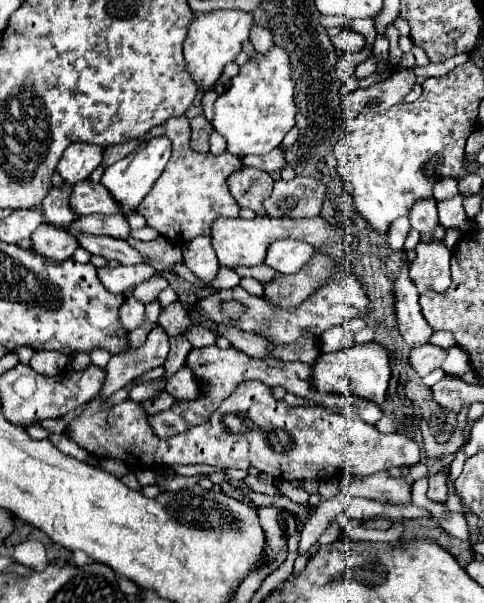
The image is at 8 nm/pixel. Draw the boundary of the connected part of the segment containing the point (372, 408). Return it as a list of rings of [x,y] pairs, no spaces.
[[[206,346],[206,348],[198,348],[192,350],[186,358],[186,364],[194,370],[196,376],[200,376],[202,380],[206,380],[206,394],[202,394],[202,398],[198,398],[198,402],[182,402],[182,404],[174,404],[172,408],[168,408],[166,412],[158,412],[150,418],[150,424],[154,426],[154,432],[160,438],[168,438],[174,436],[178,432],[188,430],[190,426],[198,426],[202,422],[206,422],[210,418],[210,414],[220,406],[222,398],[226,398],[226,394],[230,394],[230,390],[234,390],[234,386],[238,386],[238,382],[244,380],[260,380],[266,386],[284,386],[288,392],[314,400],[320,406],[330,406],[330,408],[346,408],[346,410],[354,410],[362,420],[376,424],[382,418],[382,410],[378,404],[366,400],[366,398],[356,398],[356,396],[346,396],[346,394],[334,394],[334,392],[320,392],[312,388],[312,366],[310,364],[302,364],[302,362],[284,362],[284,360],[276,360],[276,358],[268,358],[268,360],[260,360],[260,358],[250,358],[248,354],[242,354],[236,348],[228,348],[228,350],[220,350],[218,346]]]

